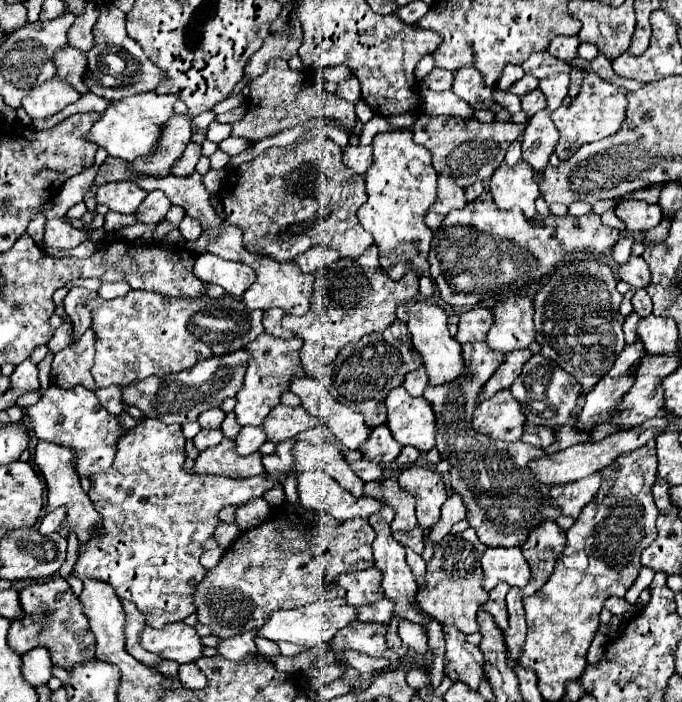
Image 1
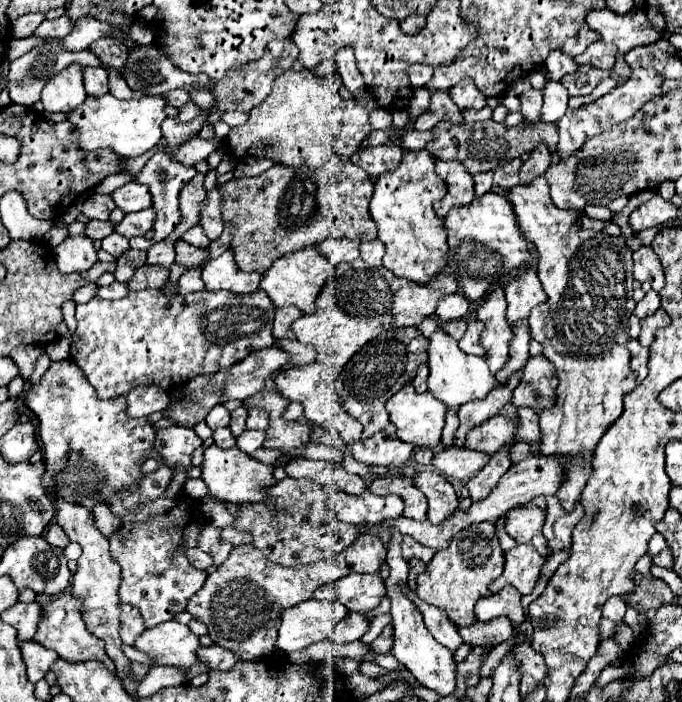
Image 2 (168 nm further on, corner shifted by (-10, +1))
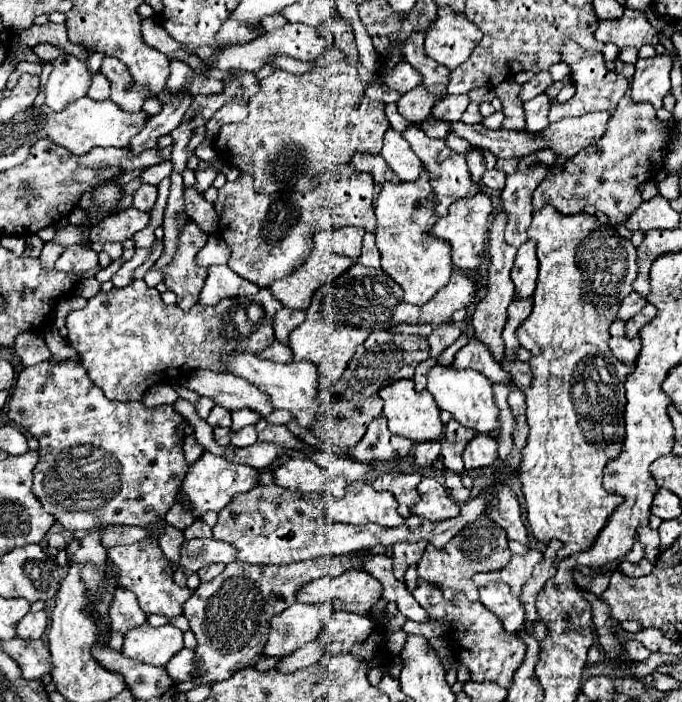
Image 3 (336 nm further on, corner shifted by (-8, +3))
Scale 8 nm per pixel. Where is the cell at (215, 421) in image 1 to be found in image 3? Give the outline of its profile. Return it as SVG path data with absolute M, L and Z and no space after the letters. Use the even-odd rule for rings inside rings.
M214 407L212 411L210 411L210 415L208 415L208 419L206 419L212 427L230 427L230 411L228 409L224 409L224 407Z

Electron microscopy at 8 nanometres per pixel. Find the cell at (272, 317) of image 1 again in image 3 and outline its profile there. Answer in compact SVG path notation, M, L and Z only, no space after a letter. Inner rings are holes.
M282 307L276 315L274 315L274 335L280 343L288 345L288 335L292 329L296 329L302 321L304 321L306 313L304 311L296 311L296 309L288 309Z

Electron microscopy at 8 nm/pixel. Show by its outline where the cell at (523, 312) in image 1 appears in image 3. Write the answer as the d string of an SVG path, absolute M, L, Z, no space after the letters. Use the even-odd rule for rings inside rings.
M526 241L518 247L514 267L512 267L512 281L516 285L516 299L528 299L534 295L538 277L538 259L536 259L536 245L534 241Z

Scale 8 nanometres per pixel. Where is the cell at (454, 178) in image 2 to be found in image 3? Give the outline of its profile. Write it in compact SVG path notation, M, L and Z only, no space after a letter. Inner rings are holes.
M410 125L406 127L406 131L402 131L402 137L410 143L412 151L420 157L420 161L426 165L428 169L428 175L430 175L430 185L432 189L436 191L436 213L440 217L444 217L448 213L448 207L458 201L458 199L464 199L464 197L474 197L478 193L476 185L470 181L470 173L468 173L468 167L466 167L466 155L462 153L456 153L452 149L448 149L444 145L442 139L432 139L426 135L426 131L420 127L420 125Z

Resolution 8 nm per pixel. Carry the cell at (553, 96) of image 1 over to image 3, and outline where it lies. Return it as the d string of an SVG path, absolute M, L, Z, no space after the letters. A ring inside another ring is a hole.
M546 93L530 99L524 103L524 111L526 111L526 129L530 133L538 133L544 131L548 127L548 111L554 99L550 99Z

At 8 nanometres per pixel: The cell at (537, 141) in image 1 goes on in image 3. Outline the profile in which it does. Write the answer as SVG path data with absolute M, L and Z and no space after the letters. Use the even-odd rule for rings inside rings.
M530 165L530 169L508 175L502 191L502 205L508 215L506 241L508 245L520 247L526 241L526 229L532 221L532 193L542 183L550 167Z

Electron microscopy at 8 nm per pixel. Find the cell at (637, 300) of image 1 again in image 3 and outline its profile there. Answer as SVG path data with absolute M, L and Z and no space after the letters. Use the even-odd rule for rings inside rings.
M632 291L632 293L626 297L626 301L622 303L622 307L620 307L620 311L618 311L618 319L628 321L628 319L634 317L636 313L640 313L646 303L648 303L648 301L646 301L642 295L638 295L638 293Z

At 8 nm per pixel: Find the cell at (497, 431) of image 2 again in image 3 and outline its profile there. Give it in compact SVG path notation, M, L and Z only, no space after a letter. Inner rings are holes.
M476 435L472 441L466 445L462 457L464 457L464 469L480 469L488 467L498 459L498 445L492 437L486 435Z

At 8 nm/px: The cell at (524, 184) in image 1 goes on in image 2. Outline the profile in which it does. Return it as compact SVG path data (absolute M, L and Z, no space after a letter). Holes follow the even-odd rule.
M544 177L536 179L532 187L516 185L508 197L514 205L524 237L538 253L538 277L548 295L548 301L534 307L528 317L532 339L542 343L542 355L554 365L558 377L554 407L536 411L542 429L538 455L570 455L572 461L566 461L564 479L560 491L556 491L562 507L570 513L574 511L574 505L592 471L592 453L598 441L602 439L604 431L622 415L622 397L636 387L636 373L630 369L630 355L626 349L630 337L628 317L636 307L636 301L632 299L632 251L626 247L624 237L612 237L606 231L582 229L580 211L560 211L550 199L548 183Z

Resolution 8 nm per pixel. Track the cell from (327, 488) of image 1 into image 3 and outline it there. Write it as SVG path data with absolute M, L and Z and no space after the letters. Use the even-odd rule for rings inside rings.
M366 481L350 483L342 499L328 497L324 507L326 519L340 523L378 523L386 527L396 527L404 521L398 513L398 501L394 501L394 495L390 491L376 491Z

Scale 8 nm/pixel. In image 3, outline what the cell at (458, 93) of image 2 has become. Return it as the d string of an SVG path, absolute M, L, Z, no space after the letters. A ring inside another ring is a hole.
M446 95L442 101L438 101L434 107L432 107L432 115L436 119L442 119L442 121L460 121L466 107L470 103L470 97L468 95Z

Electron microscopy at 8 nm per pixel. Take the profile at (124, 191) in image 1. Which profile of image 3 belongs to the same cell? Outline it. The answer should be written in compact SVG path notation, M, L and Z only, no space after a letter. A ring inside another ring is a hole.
M140 185L140 189L132 195L132 207L140 211L150 211L156 203L158 189L154 185Z

